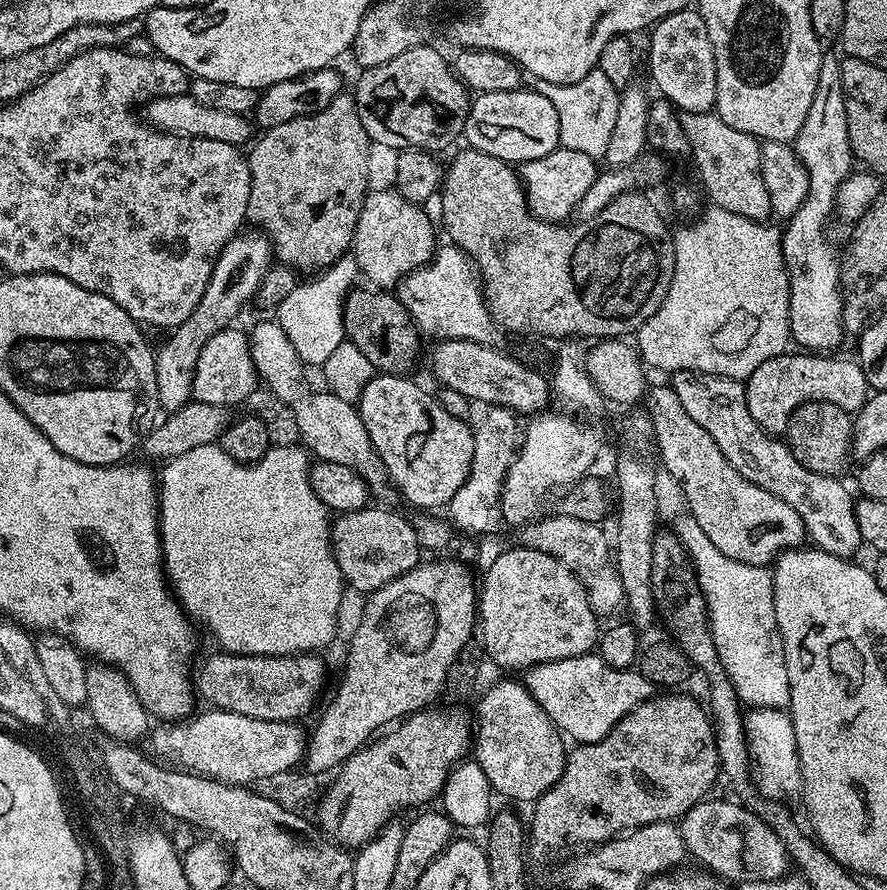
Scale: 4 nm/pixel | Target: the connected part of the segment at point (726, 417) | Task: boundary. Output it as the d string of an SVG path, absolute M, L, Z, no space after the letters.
M674 372L671 373L670 380L670 387L682 402L683 409L714 438L718 449L725 455L726 462L730 462L735 470L755 486L788 502L801 515L807 539L819 551L845 558L855 557L855 552L862 548L856 500L848 493L843 479L840 476L823 476L814 470L806 470L806 466L802 466L802 462L794 458L783 439L758 426L758 422L750 418L745 385L741 381L705 372Z

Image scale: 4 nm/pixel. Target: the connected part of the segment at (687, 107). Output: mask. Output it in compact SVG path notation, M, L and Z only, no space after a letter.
M695 7L683 8L681 12L662 18L650 32L648 40L648 72L656 83L661 97L669 100L680 112L711 112L716 107L716 63L710 38L706 34L706 22L702 22Z

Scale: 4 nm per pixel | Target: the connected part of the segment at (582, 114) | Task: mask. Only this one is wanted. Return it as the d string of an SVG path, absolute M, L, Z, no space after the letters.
M598 66L593 72L586 74L586 78L573 84L555 84L541 80L538 91L550 98L550 102L554 102L554 110L558 110L560 147L579 150L593 158L603 158L610 142L610 134L614 130L620 101L620 92L614 82L606 78L604 71Z

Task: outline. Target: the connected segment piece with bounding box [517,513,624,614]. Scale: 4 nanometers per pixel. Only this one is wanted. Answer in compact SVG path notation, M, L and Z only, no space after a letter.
M560 513L551 514L546 518L541 517L529 524L523 525L517 532L517 543L523 547L545 552L548 548L554 550L552 555L562 562L582 582L588 595L590 606L598 614L612 612L616 607L621 607L624 600L622 582L619 580L619 570L616 568L613 549L602 532L603 527L580 518L571 518L570 515Z

